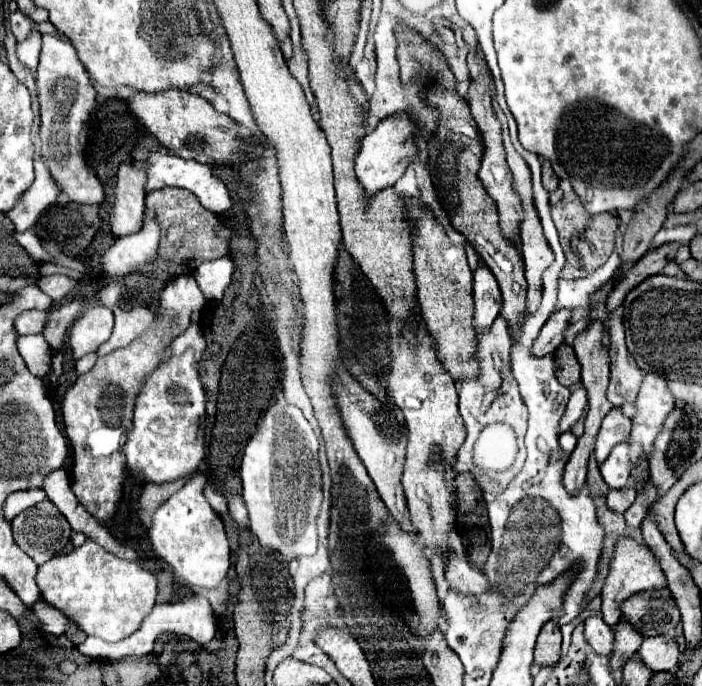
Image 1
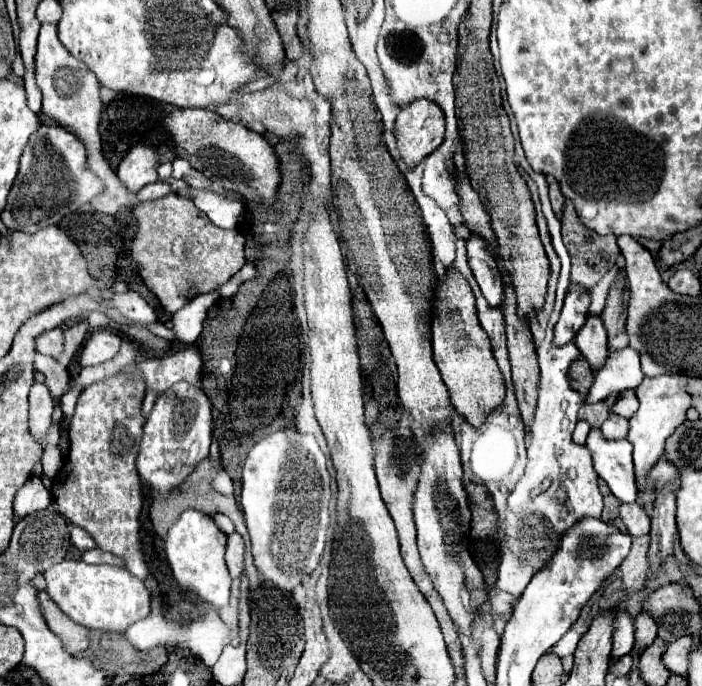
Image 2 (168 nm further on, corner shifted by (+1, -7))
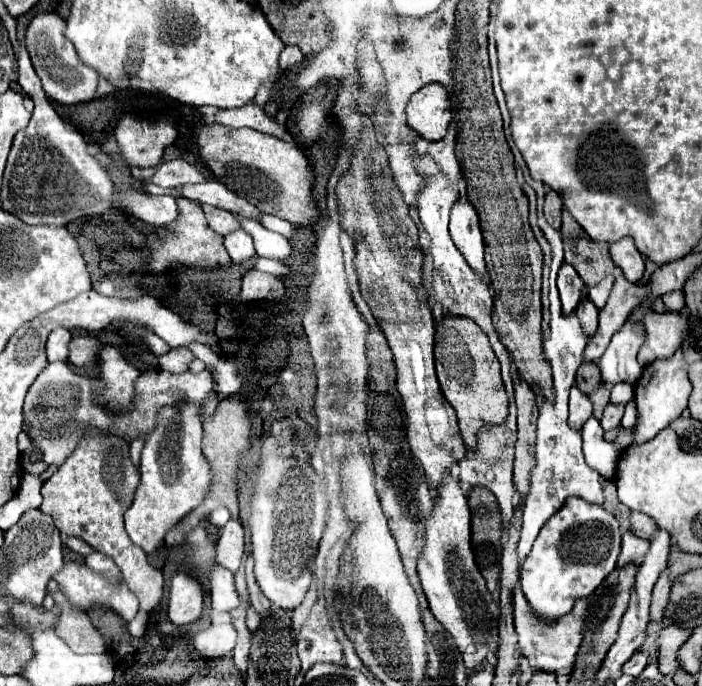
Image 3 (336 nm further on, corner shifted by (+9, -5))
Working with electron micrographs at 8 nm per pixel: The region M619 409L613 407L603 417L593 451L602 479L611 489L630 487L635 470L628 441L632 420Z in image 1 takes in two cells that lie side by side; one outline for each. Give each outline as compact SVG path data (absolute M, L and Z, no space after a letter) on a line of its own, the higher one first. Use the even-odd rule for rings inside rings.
M613 407L607 412L603 417L599 433L597 433L593 454L596 456L598 465L602 465L616 444L629 439L632 420L619 409Z
M629 441L619 442L600 465L602 479L611 489L631 486L635 467L629 455L629 447Z

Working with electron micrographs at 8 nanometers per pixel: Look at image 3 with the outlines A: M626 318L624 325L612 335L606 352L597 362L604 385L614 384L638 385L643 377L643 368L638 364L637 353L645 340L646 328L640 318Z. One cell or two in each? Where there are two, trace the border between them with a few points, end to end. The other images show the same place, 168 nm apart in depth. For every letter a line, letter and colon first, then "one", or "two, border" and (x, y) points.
A: one

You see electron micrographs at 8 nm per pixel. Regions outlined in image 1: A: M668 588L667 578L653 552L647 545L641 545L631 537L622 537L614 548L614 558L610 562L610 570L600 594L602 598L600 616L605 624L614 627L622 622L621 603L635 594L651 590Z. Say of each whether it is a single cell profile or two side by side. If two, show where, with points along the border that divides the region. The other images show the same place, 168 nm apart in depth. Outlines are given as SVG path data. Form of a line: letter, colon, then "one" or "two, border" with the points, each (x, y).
A: one

